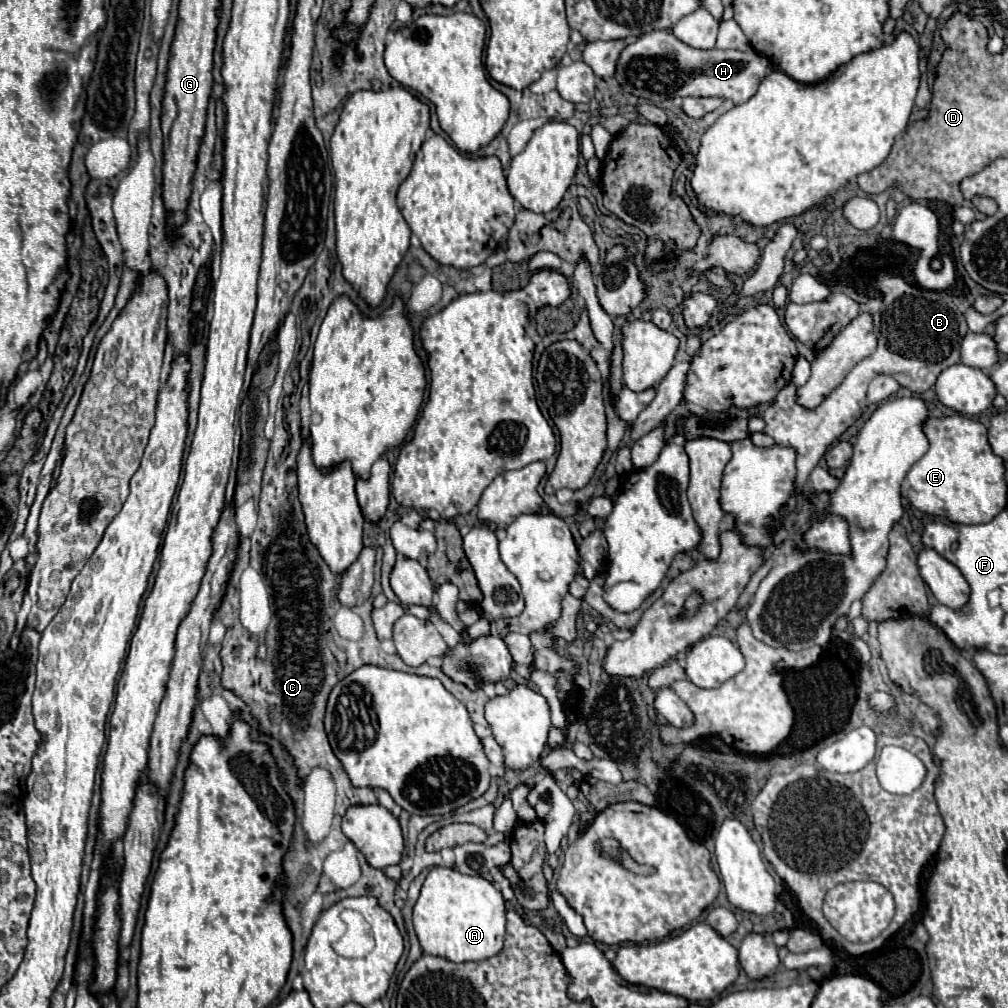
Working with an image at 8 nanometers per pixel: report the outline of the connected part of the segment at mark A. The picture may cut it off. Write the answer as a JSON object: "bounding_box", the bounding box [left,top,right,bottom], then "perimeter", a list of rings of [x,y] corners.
{"bounding_box":[412,867,506,963],"perimeter":[[[432,867],[414,905],[412,921],[422,951],[454,963],[494,957],[504,945],[506,907],[502,893],[490,881],[462,875],[456,869]]]}

